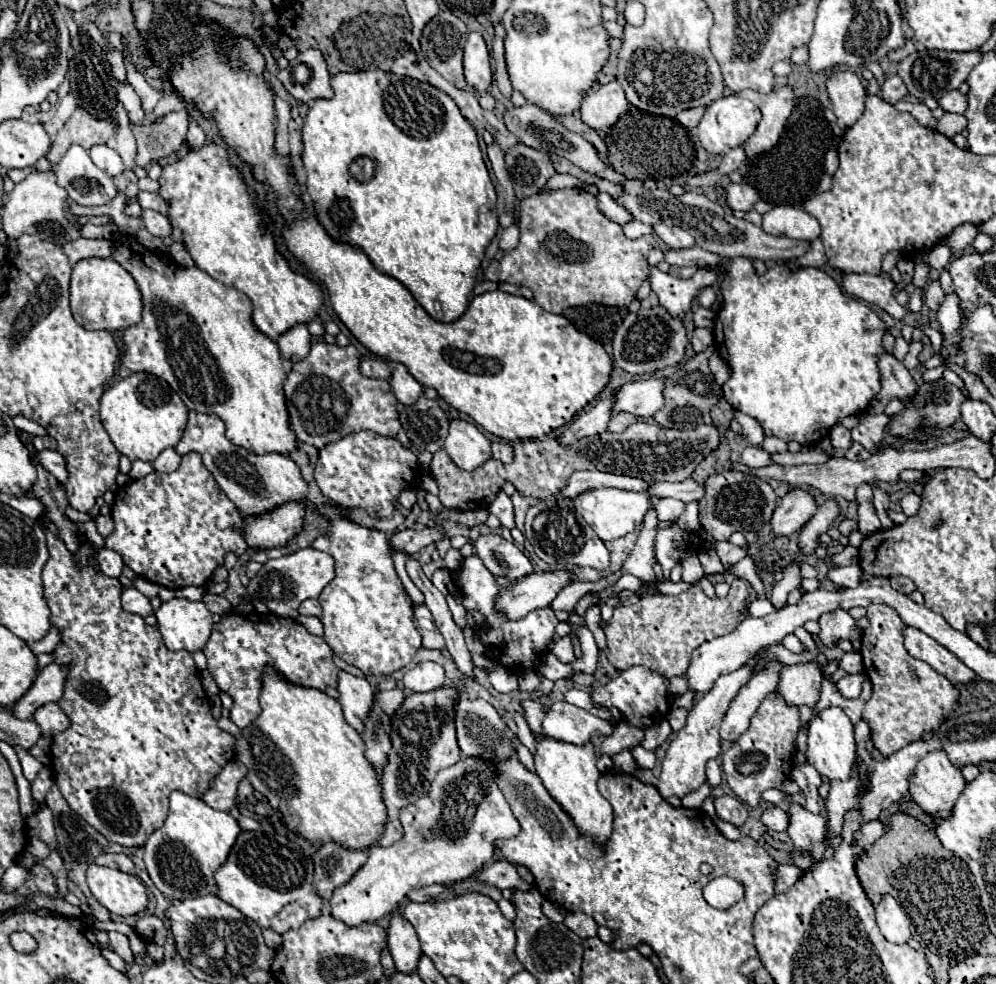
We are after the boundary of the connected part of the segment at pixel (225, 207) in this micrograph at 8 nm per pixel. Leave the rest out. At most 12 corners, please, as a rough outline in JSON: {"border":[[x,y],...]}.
{"border":[[208,142],[160,196],[196,268],[250,298],[270,340],[308,324],[292,272],[242,174]]}

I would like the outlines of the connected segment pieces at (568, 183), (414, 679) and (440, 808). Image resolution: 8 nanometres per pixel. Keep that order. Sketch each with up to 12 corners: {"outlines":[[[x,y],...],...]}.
{"outlines":[[[554,174],[544,190],[582,188],[576,176]],[[418,662],[404,674],[404,688],[430,692],[444,686],[444,668]],[[462,758],[330,898],[346,926],[470,878],[520,832],[494,764]]]}

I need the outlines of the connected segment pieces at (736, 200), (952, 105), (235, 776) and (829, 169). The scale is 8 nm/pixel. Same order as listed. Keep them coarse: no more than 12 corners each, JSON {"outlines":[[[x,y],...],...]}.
{"outlines":[[[748,184],[726,188],[732,210],[750,212],[760,194]],[[958,90],[940,98],[940,108],[946,112],[964,114],[968,100]],[[228,762],[202,800],[214,810],[230,812],[238,782],[247,769]],[[828,150],[825,155],[824,170],[834,175],[839,166],[838,152]]]}

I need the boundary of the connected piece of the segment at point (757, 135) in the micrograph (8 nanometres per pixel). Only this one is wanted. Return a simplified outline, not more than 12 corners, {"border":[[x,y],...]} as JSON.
{"border":[[790,86],[744,90],[762,112],[746,162],[772,150],[794,108]]}

